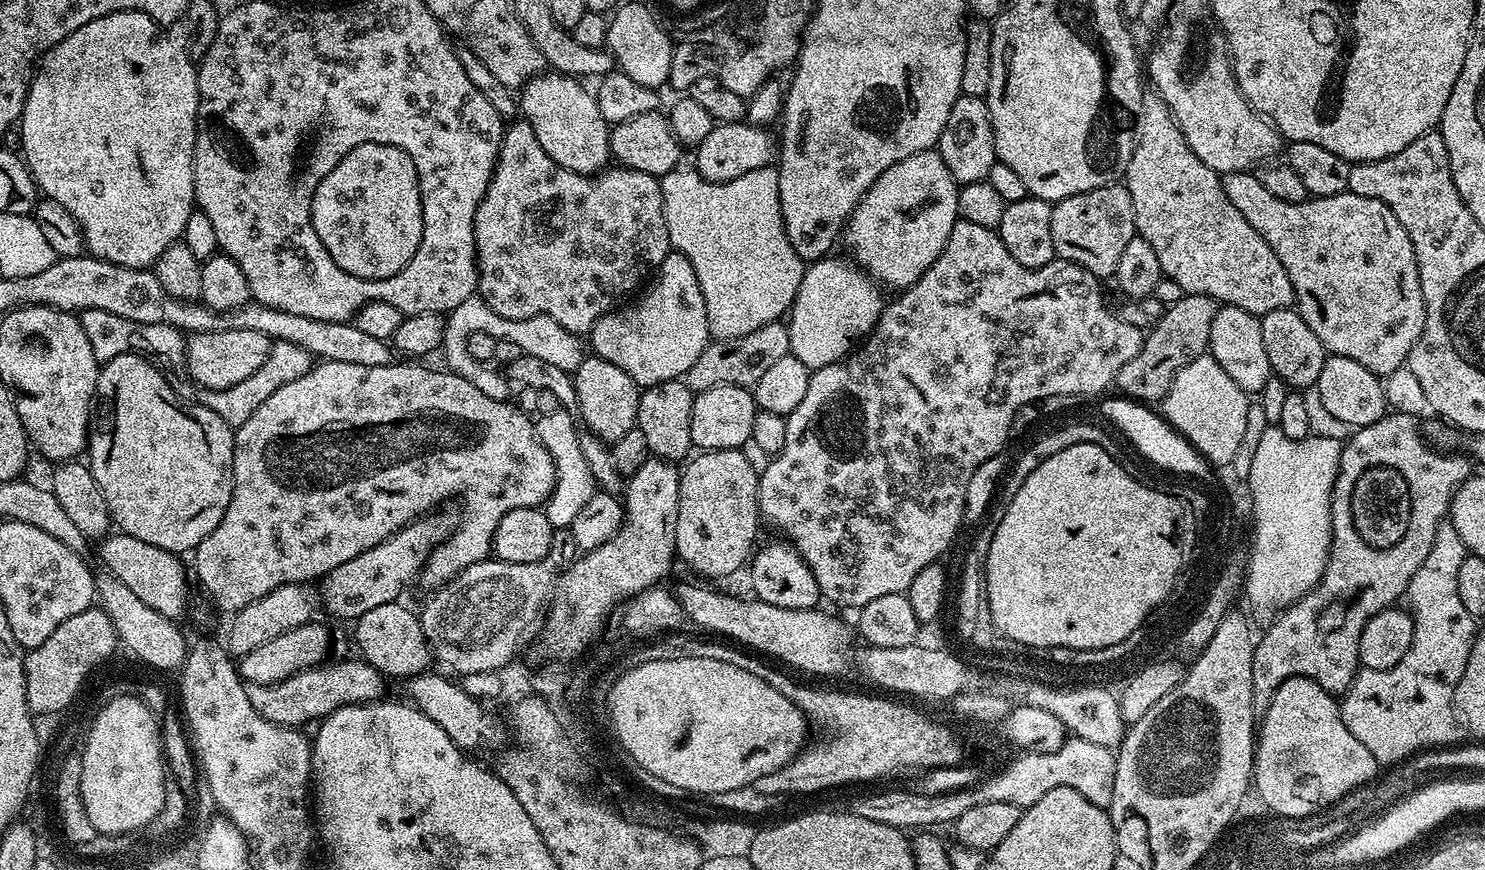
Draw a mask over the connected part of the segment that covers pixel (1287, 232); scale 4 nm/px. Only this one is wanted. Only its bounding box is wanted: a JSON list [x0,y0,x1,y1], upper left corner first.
[1220,170,1426,378]

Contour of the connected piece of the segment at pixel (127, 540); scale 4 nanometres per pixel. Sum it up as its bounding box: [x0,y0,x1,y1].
[98,531,189,621]

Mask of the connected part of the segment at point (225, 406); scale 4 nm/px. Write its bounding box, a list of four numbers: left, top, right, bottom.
[78,310,314,426]

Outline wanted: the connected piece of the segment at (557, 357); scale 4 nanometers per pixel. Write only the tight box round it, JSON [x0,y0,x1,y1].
[444,294,586,374]

